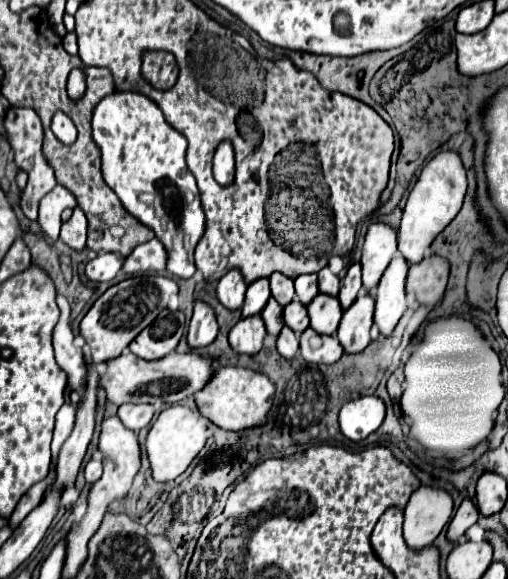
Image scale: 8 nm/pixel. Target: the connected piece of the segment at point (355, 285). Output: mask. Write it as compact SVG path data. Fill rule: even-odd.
M360 262L352 264L348 268L348 274L344 276L342 280L342 288L340 288L340 294L338 294L338 300L342 304L342 308L350 308L352 302L356 300L358 292L362 290L362 280L360 280Z

